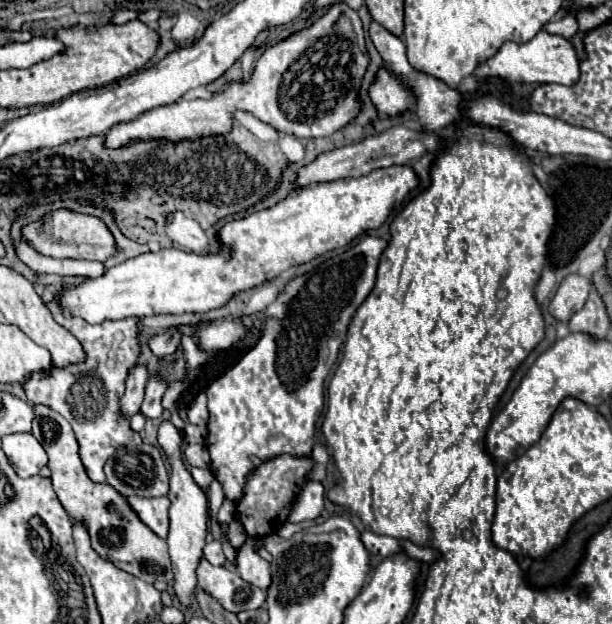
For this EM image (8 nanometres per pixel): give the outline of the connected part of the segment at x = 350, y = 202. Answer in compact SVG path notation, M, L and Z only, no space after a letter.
M391 165L385 169L375 169L355 179L315 183L315 185L297 189L293 195L289 195L285 201L277 203L271 209L257 211L245 219L227 223L219 231L219 239L227 245L217 255L197 255L197 253L185 253L181 249L159 249L155 253L149 251L107 269L103 275L95 279L85 279L79 285L65 285L57 295L57 303L63 313L71 317L81 317L89 323L101 323L107 319L125 319L125 317L141 319L141 317L159 315L159 313L175 313L175 315L181 315L185 311L207 313L211 309L223 307L235 293L253 289L265 281L275 279L291 265L303 265L327 251L349 245L355 237L359 237L365 231L381 227L391 215L391 211L395 209L395 203L401 203L417 185L419 185L419 177L411 165Z

